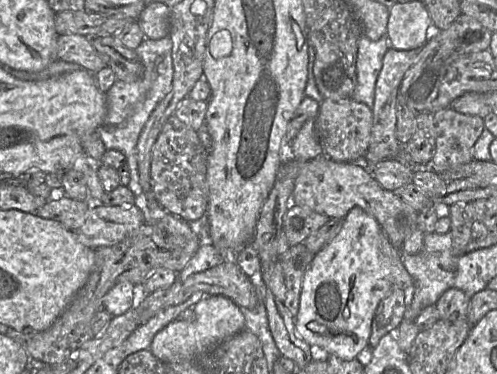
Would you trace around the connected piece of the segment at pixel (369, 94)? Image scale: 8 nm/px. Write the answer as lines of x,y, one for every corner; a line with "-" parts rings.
362,35
357,42
356,85
350,98
364,103
371,109
374,106
375,85
383,57
391,47
389,42
387,35
377,41

